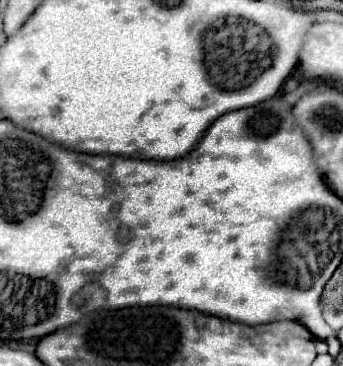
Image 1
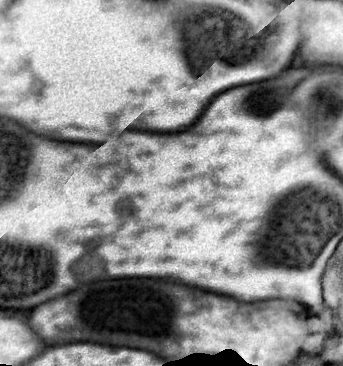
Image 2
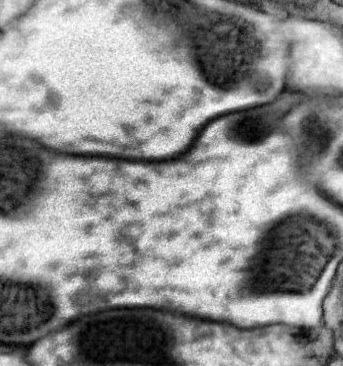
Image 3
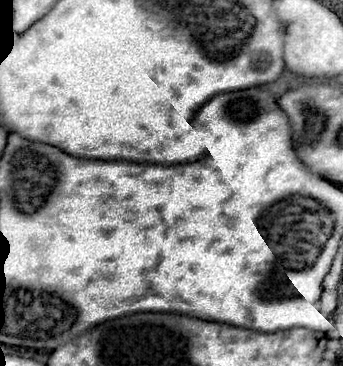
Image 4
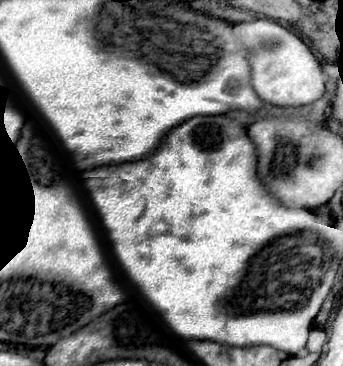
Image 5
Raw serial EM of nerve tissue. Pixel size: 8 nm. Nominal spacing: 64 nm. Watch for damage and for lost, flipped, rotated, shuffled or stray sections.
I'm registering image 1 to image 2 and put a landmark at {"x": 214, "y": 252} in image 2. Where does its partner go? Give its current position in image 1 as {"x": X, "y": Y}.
{"x": 214, "y": 278}

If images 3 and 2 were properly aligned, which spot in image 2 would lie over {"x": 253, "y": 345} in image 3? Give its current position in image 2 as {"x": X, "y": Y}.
{"x": 250, "y": 320}

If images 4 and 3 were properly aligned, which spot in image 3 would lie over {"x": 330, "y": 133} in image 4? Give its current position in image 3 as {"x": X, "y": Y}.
{"x": 329, "y": 155}

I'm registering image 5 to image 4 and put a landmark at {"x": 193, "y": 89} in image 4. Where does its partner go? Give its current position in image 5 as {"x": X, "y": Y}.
{"x": 168, "y": 113}

